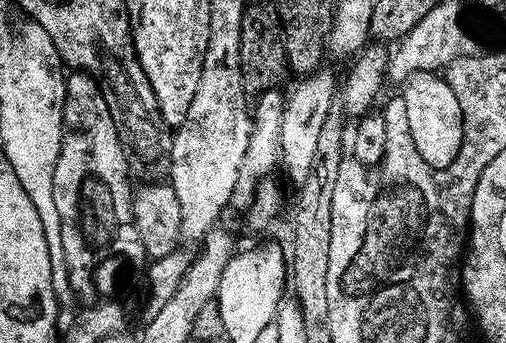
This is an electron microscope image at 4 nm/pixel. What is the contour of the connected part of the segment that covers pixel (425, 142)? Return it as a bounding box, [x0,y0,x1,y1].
[401,71,463,169]

